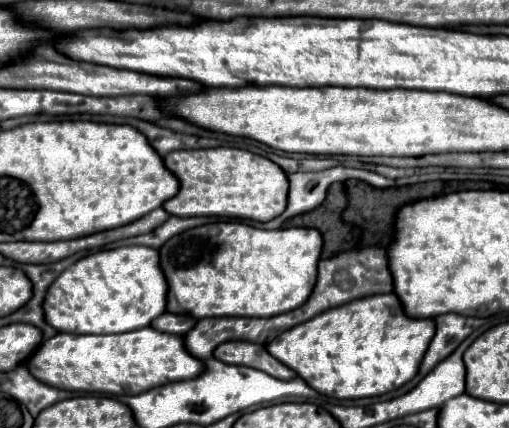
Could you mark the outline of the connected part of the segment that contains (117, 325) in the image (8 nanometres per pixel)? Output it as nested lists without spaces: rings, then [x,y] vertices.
[[[121,246],[113,250],[101,250],[77,264],[69,266],[49,288],[43,310],[45,320],[57,332],[71,334],[121,334],[149,326],[155,318],[167,312],[167,280],[161,272],[161,256],[157,248],[149,246]]]

